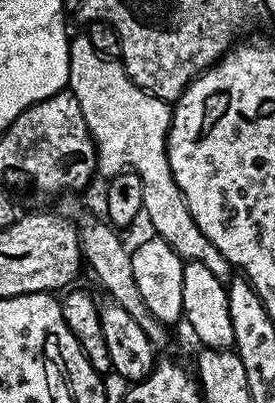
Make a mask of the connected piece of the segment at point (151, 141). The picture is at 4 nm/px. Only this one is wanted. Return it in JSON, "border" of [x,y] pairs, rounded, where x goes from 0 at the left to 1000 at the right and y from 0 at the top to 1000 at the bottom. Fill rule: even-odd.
{"border":[[[291,79],[291,87],[265,92],[247,107],[247,136],[255,139],[255,179],[247,181],[244,221],[284,248],[298,268],[298,288],[313,298],[320,323],[335,333],[335,355],[349,360],[349,419],[371,434],[411,437],[451,424],[495,424],[513,437],[516,467],[524,469],[520,529],[553,548],[564,578],[658,640],[691,650],[731,650],[793,685],[793,695],[825,702],[847,687],[851,665],[764,605],[720,566],[720,556],[691,536],[691,516],[676,516],[669,481],[647,467],[633,437],[618,427],[611,404],[611,320],[625,305],[625,263],[596,253],[575,238],[538,231],[465,186],[462,171],[433,151],[378,141],[327,109],[316,82]]]}

